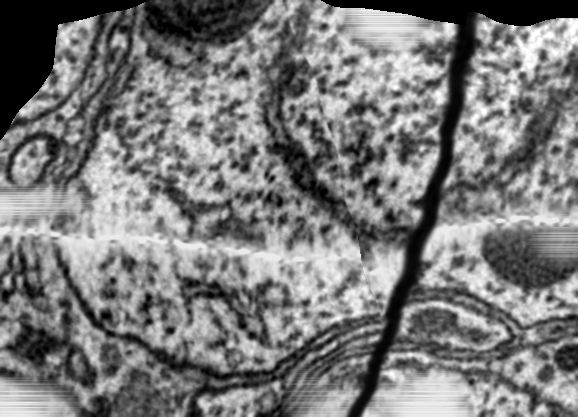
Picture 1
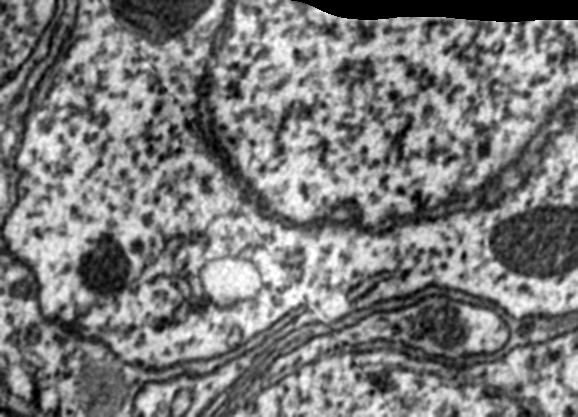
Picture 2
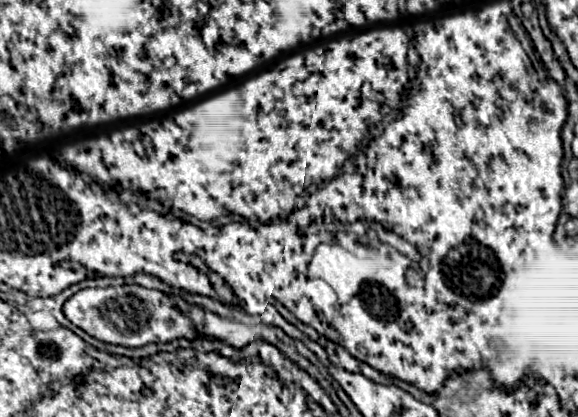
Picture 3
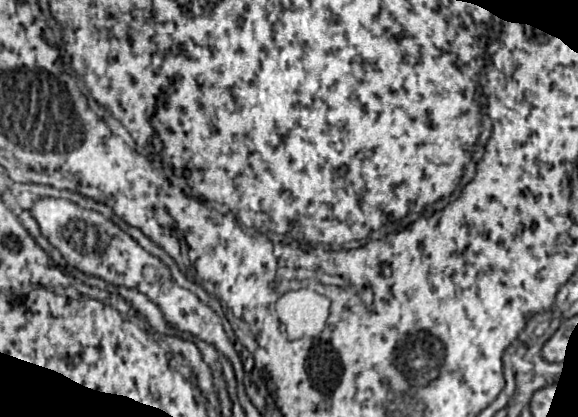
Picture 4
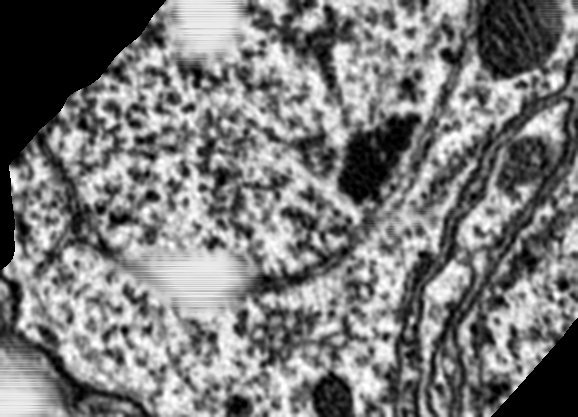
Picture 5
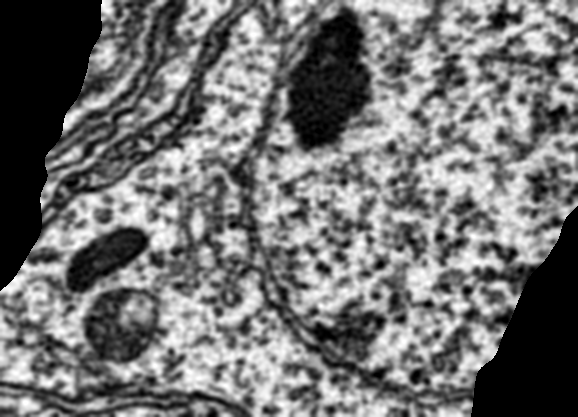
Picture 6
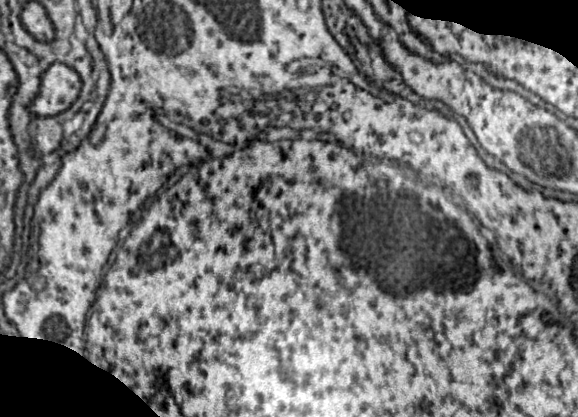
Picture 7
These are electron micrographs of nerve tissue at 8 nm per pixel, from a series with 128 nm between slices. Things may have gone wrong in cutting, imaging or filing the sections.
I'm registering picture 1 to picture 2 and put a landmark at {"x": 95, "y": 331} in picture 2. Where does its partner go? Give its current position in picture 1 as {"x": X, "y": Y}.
{"x": 136, "y": 351}

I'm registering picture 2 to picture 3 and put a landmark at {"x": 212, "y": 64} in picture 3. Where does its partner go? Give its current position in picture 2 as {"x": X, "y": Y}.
{"x": 397, "y": 54}

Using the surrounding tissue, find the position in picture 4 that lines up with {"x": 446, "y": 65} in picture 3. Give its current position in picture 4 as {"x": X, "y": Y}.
{"x": 484, "y": 176}

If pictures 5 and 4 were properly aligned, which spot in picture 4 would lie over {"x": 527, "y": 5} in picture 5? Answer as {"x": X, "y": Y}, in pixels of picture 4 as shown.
{"x": 5, "y": 94}

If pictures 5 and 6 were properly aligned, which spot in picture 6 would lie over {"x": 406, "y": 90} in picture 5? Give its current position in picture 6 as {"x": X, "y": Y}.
{"x": 366, "y": 32}

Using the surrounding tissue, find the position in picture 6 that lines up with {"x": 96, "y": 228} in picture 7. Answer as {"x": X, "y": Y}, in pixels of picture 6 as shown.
{"x": 323, "y": 394}

